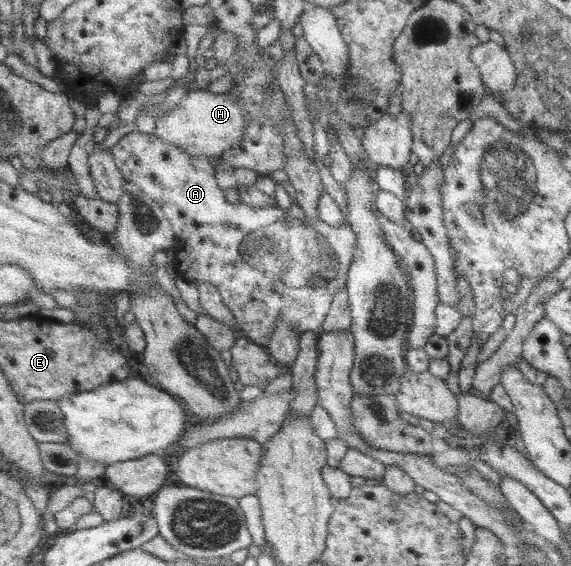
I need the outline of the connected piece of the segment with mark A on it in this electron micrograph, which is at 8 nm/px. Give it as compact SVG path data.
M129 133L120 137L113 152L127 181L140 185L163 206L172 221L176 233L174 272L195 283L209 281L221 289L224 303L235 315L242 335L269 347L280 320L296 324L301 333L324 333L335 295L345 290L347 285L348 277L345 275L348 275L347 269L355 259L359 243L356 232L347 222L333 227L332 223L315 219L296 206L286 210L285 207L255 207L243 201L237 205L230 203L217 183L210 158L191 155L156 134Z

